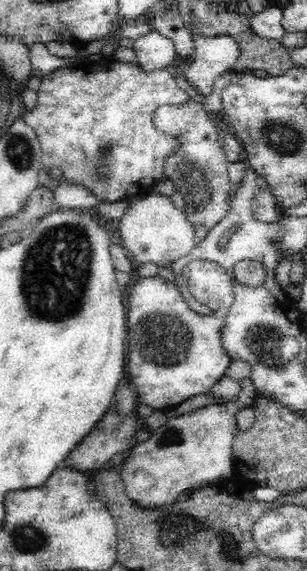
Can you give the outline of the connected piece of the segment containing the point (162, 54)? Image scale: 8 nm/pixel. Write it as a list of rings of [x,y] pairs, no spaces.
[[[149,31],[147,35],[139,37],[133,45],[133,51],[137,57],[137,65],[143,71],[165,71],[171,63],[181,65],[175,41],[157,31]]]

